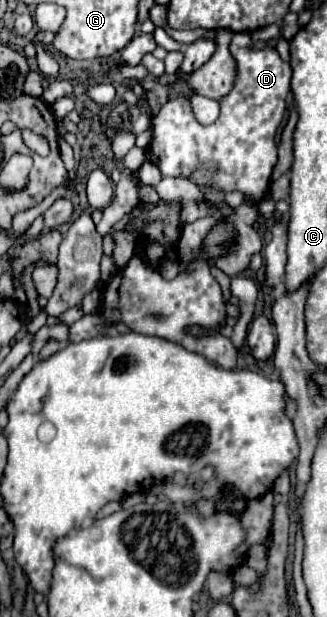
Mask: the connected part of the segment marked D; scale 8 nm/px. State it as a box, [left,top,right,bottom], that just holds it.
[149,33,291,205]

